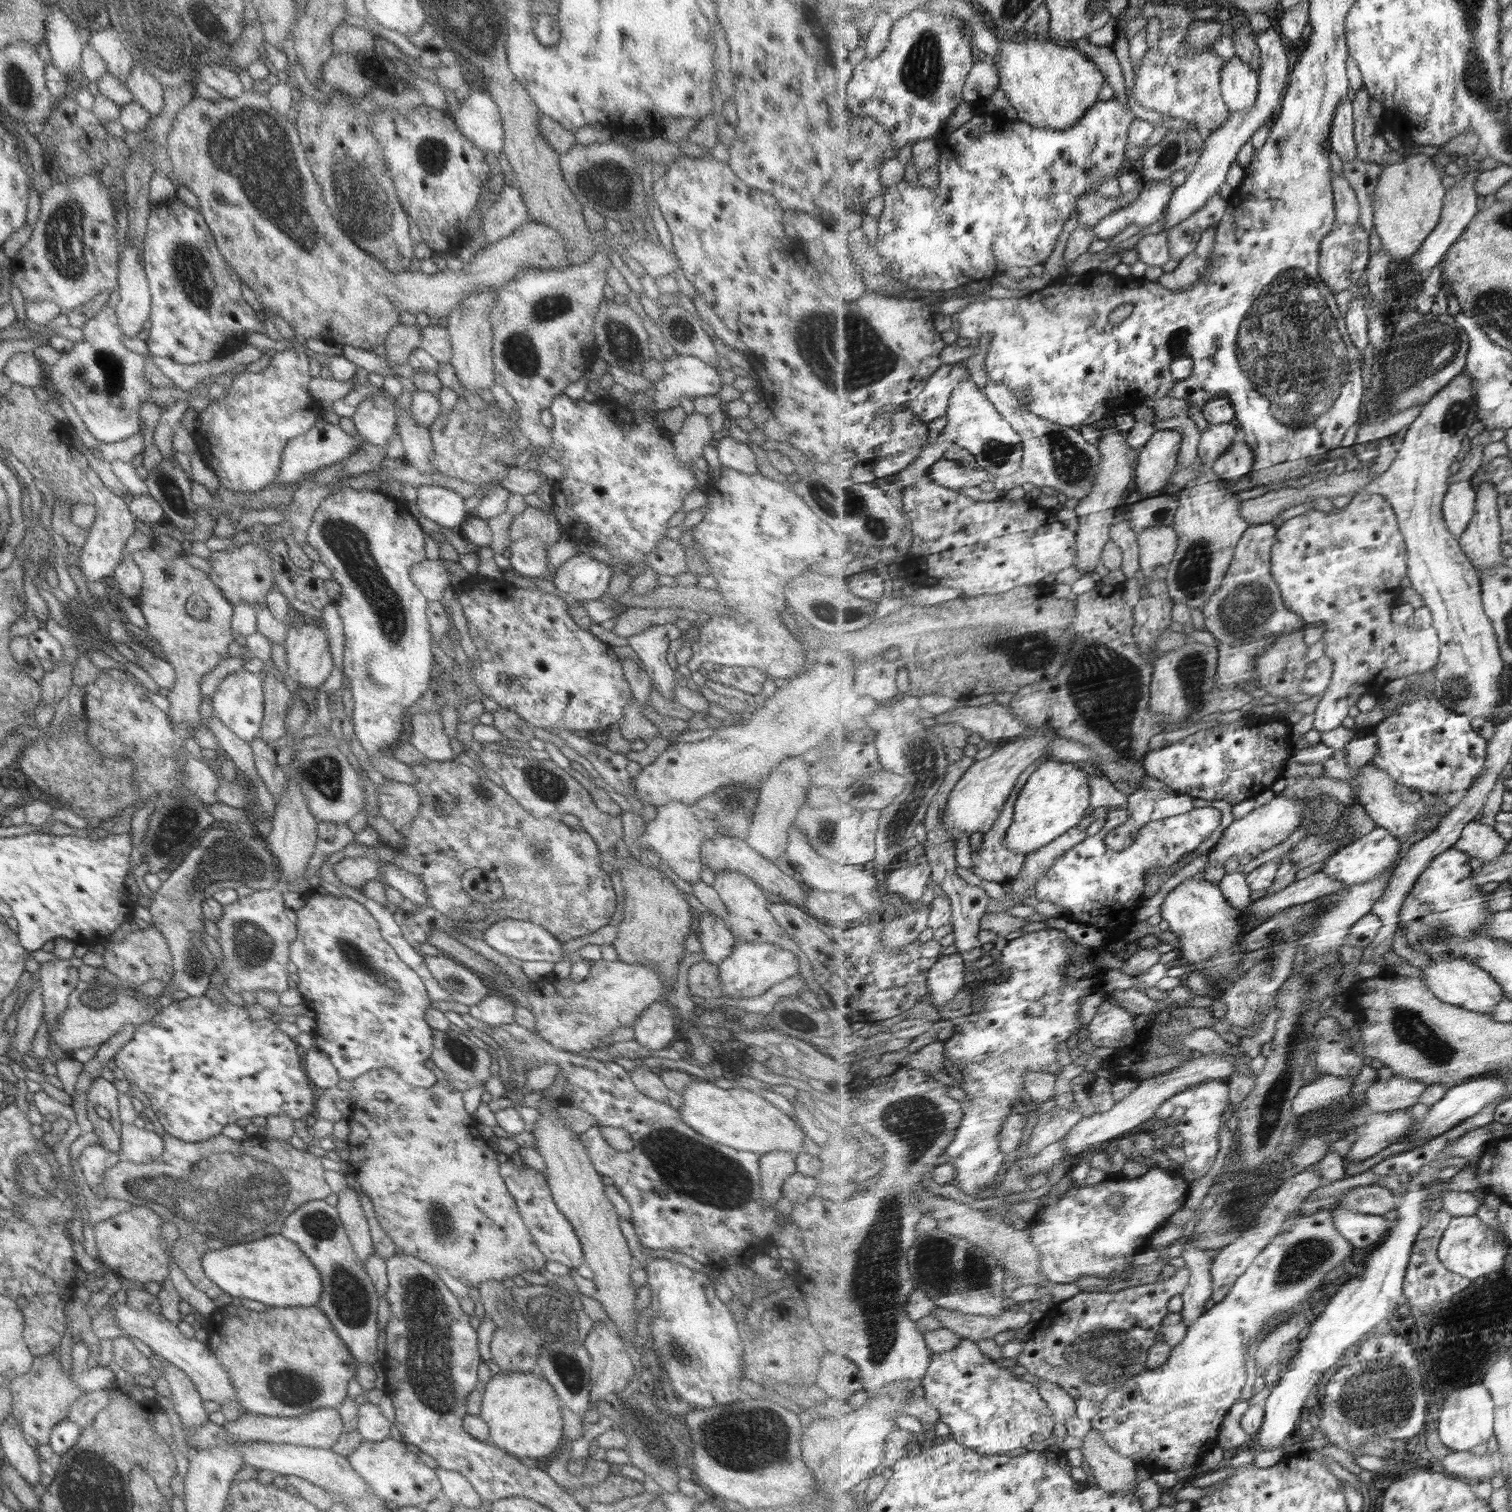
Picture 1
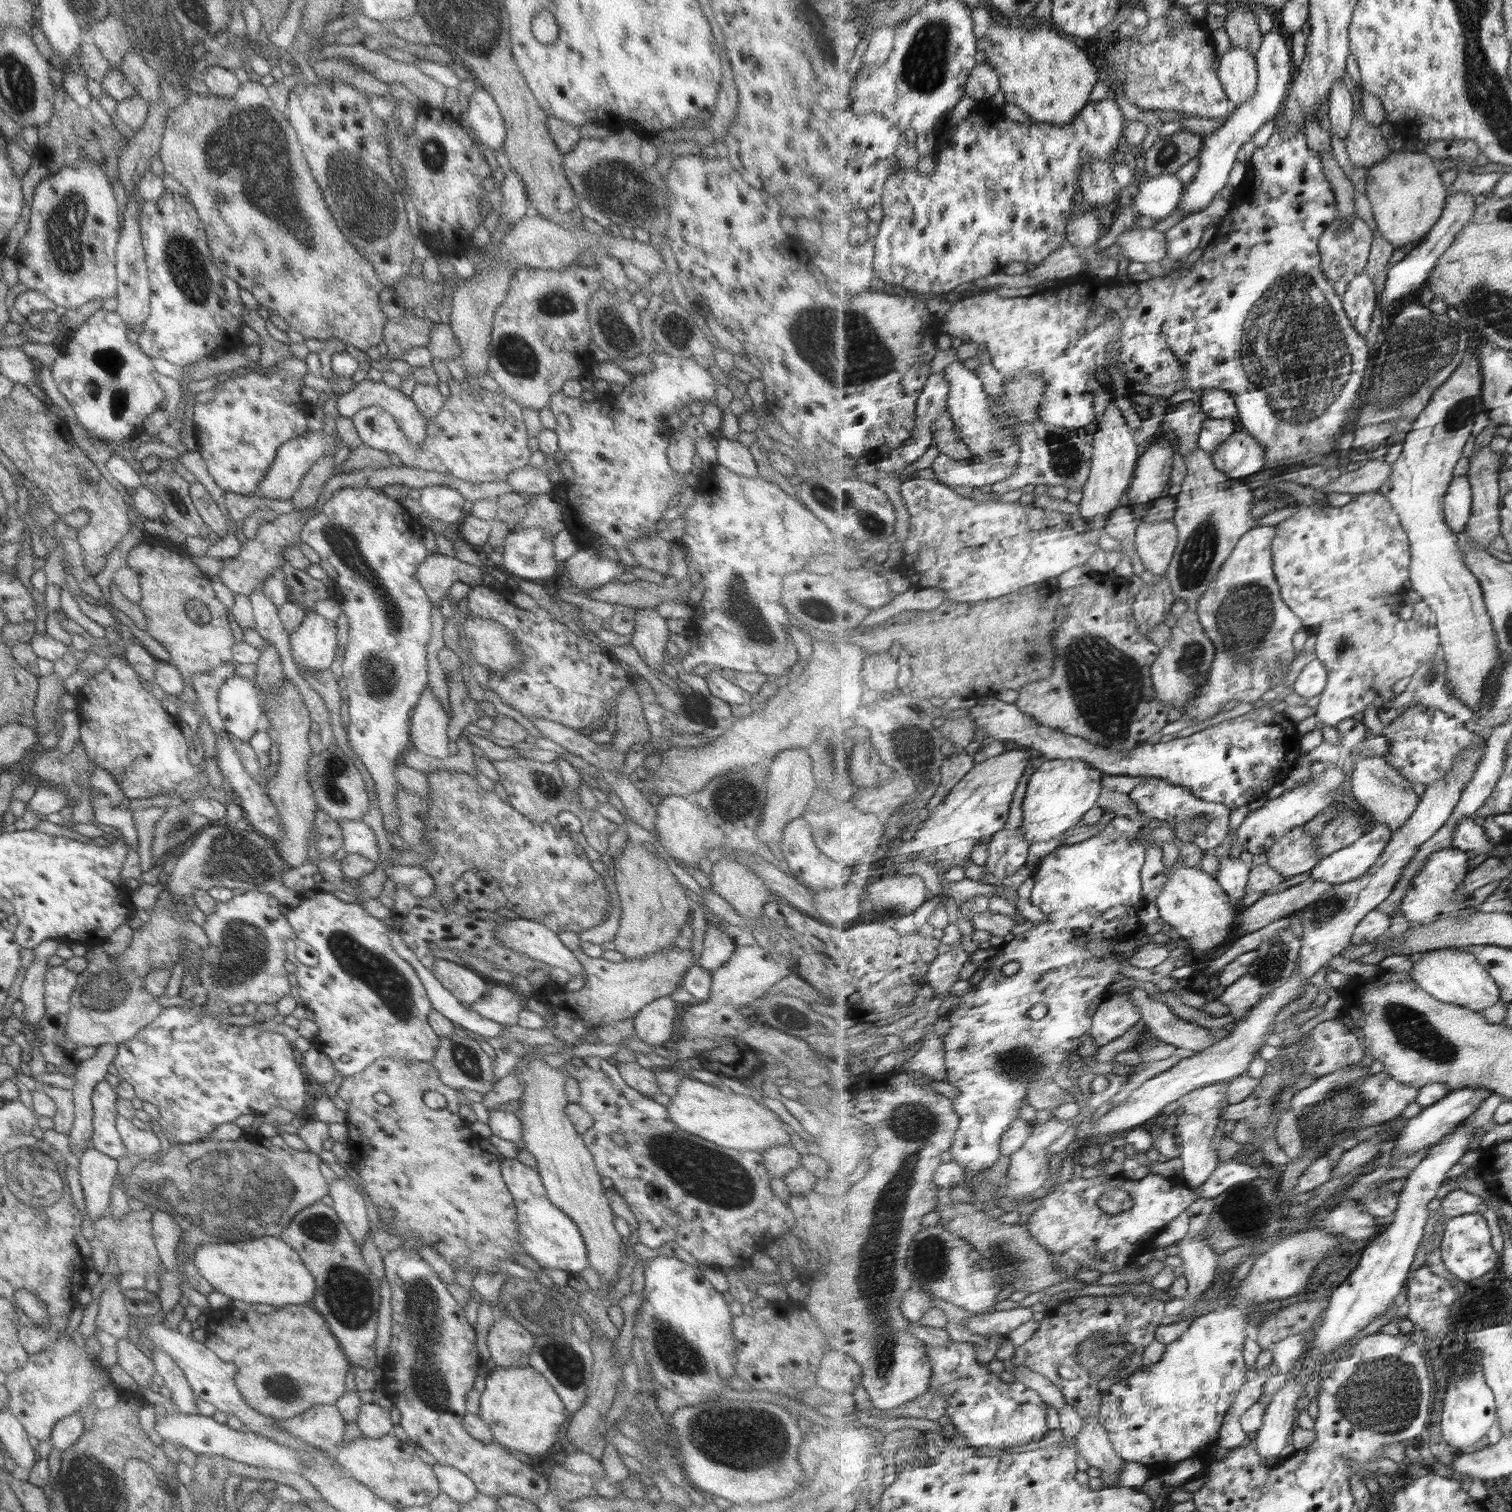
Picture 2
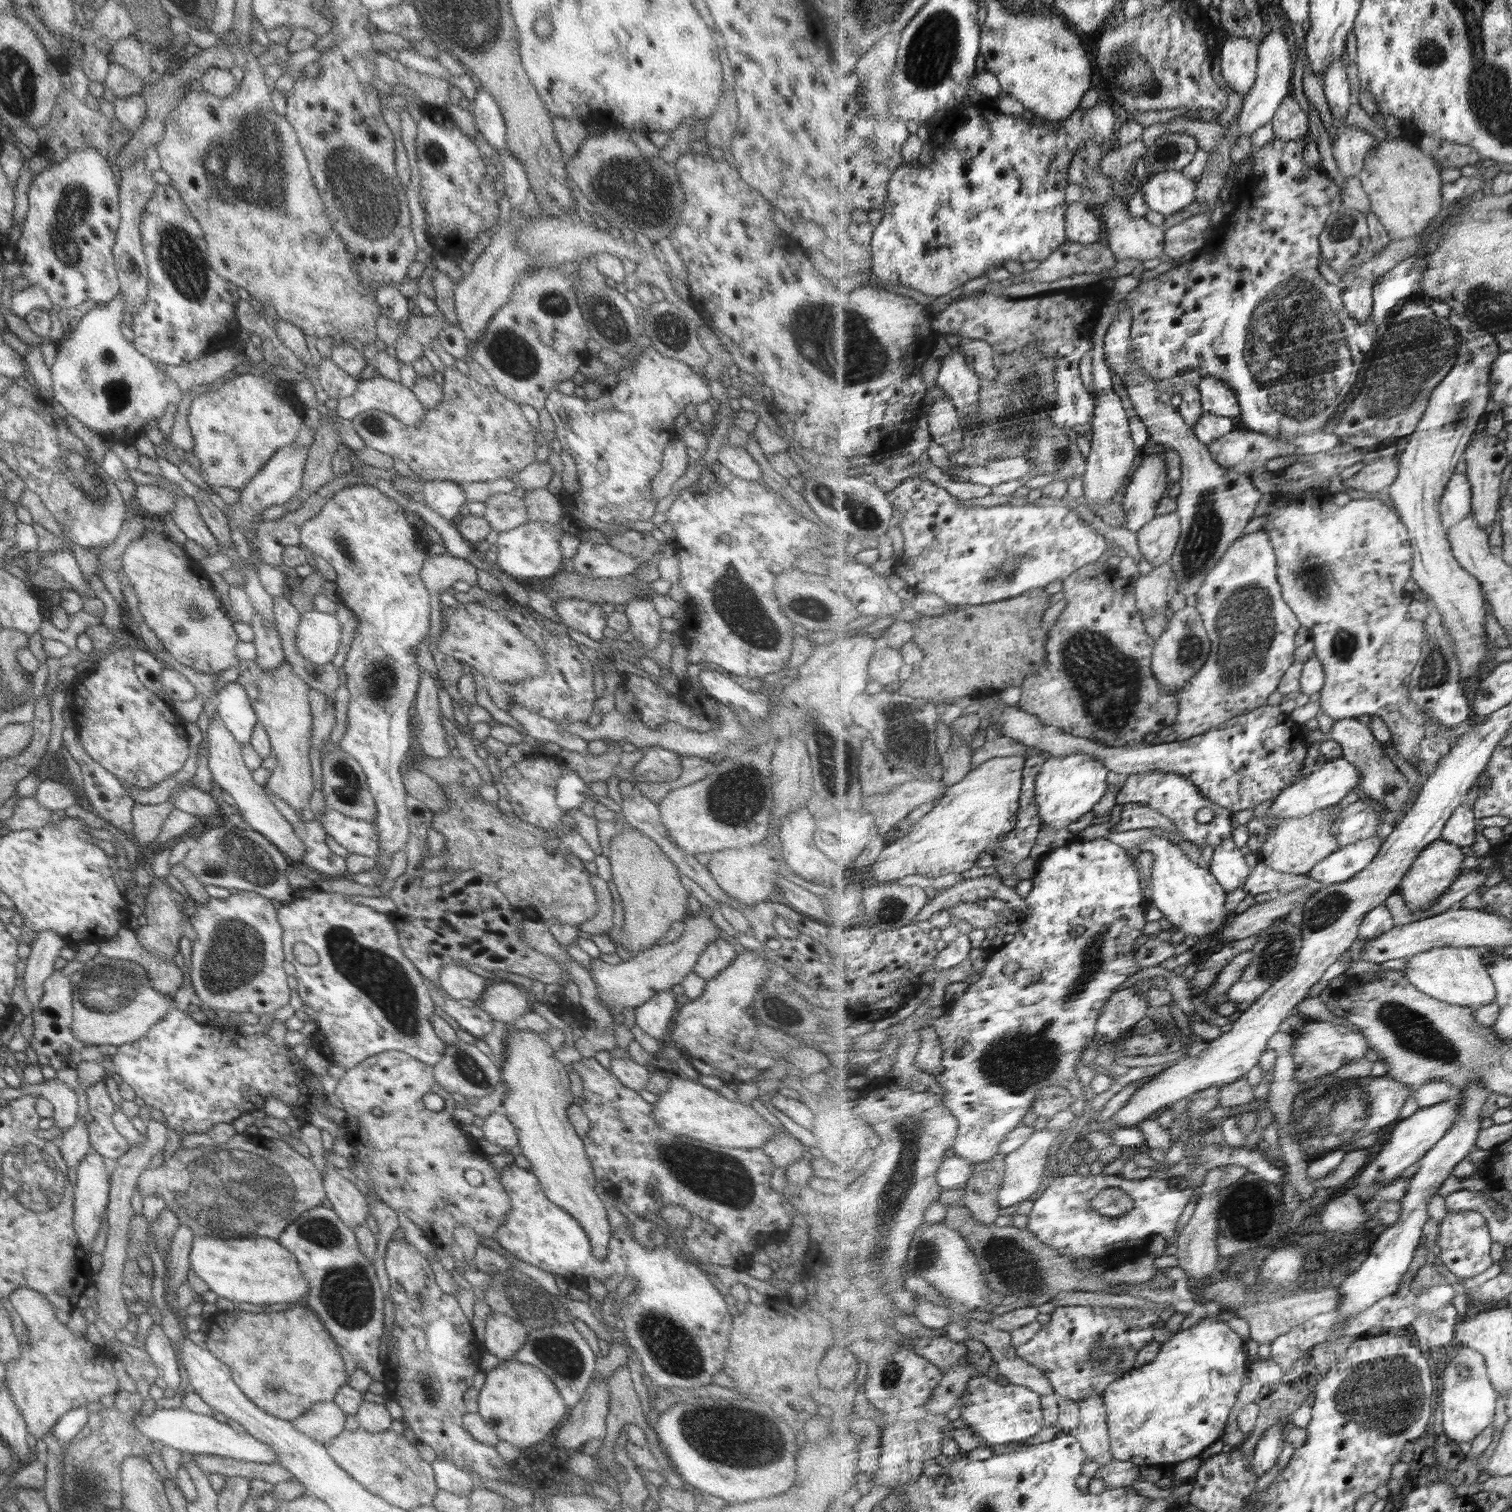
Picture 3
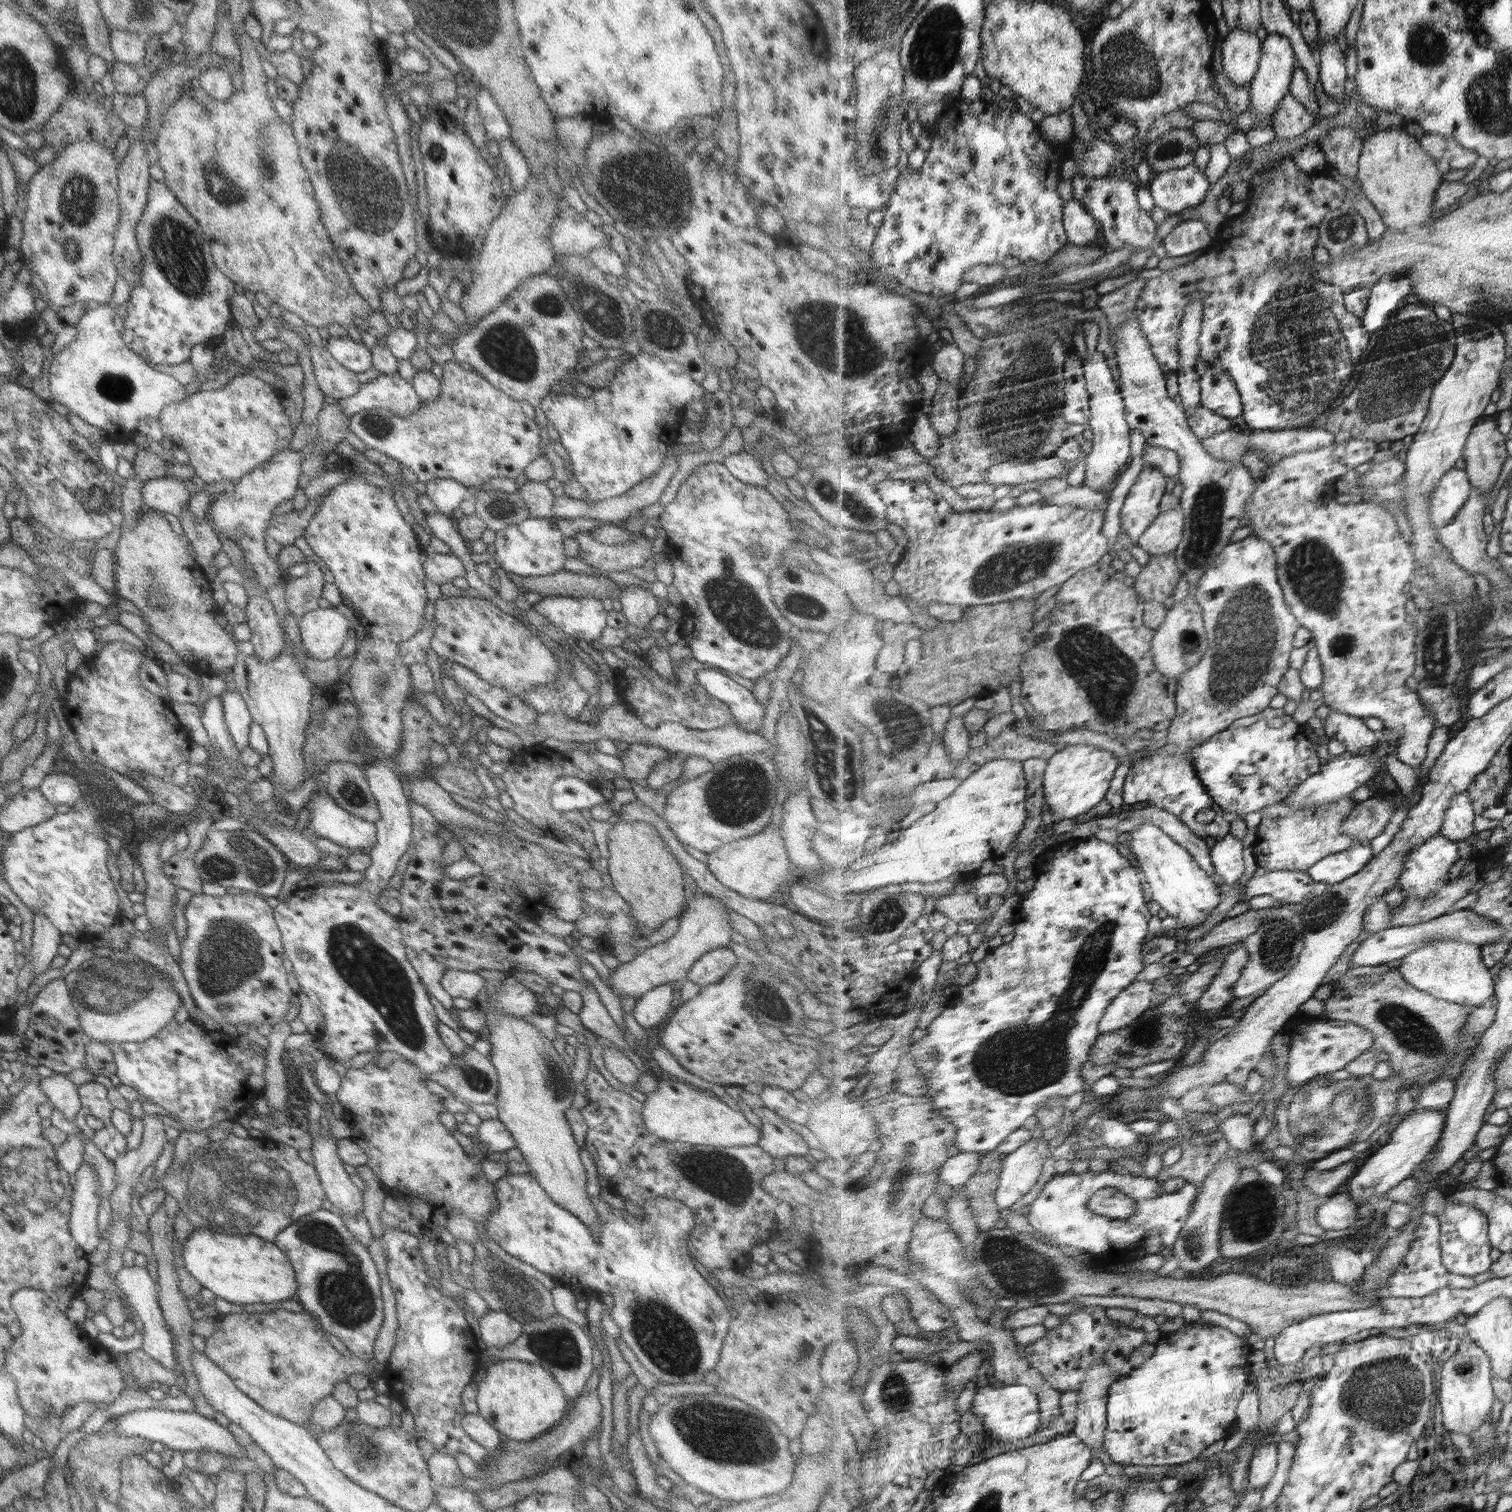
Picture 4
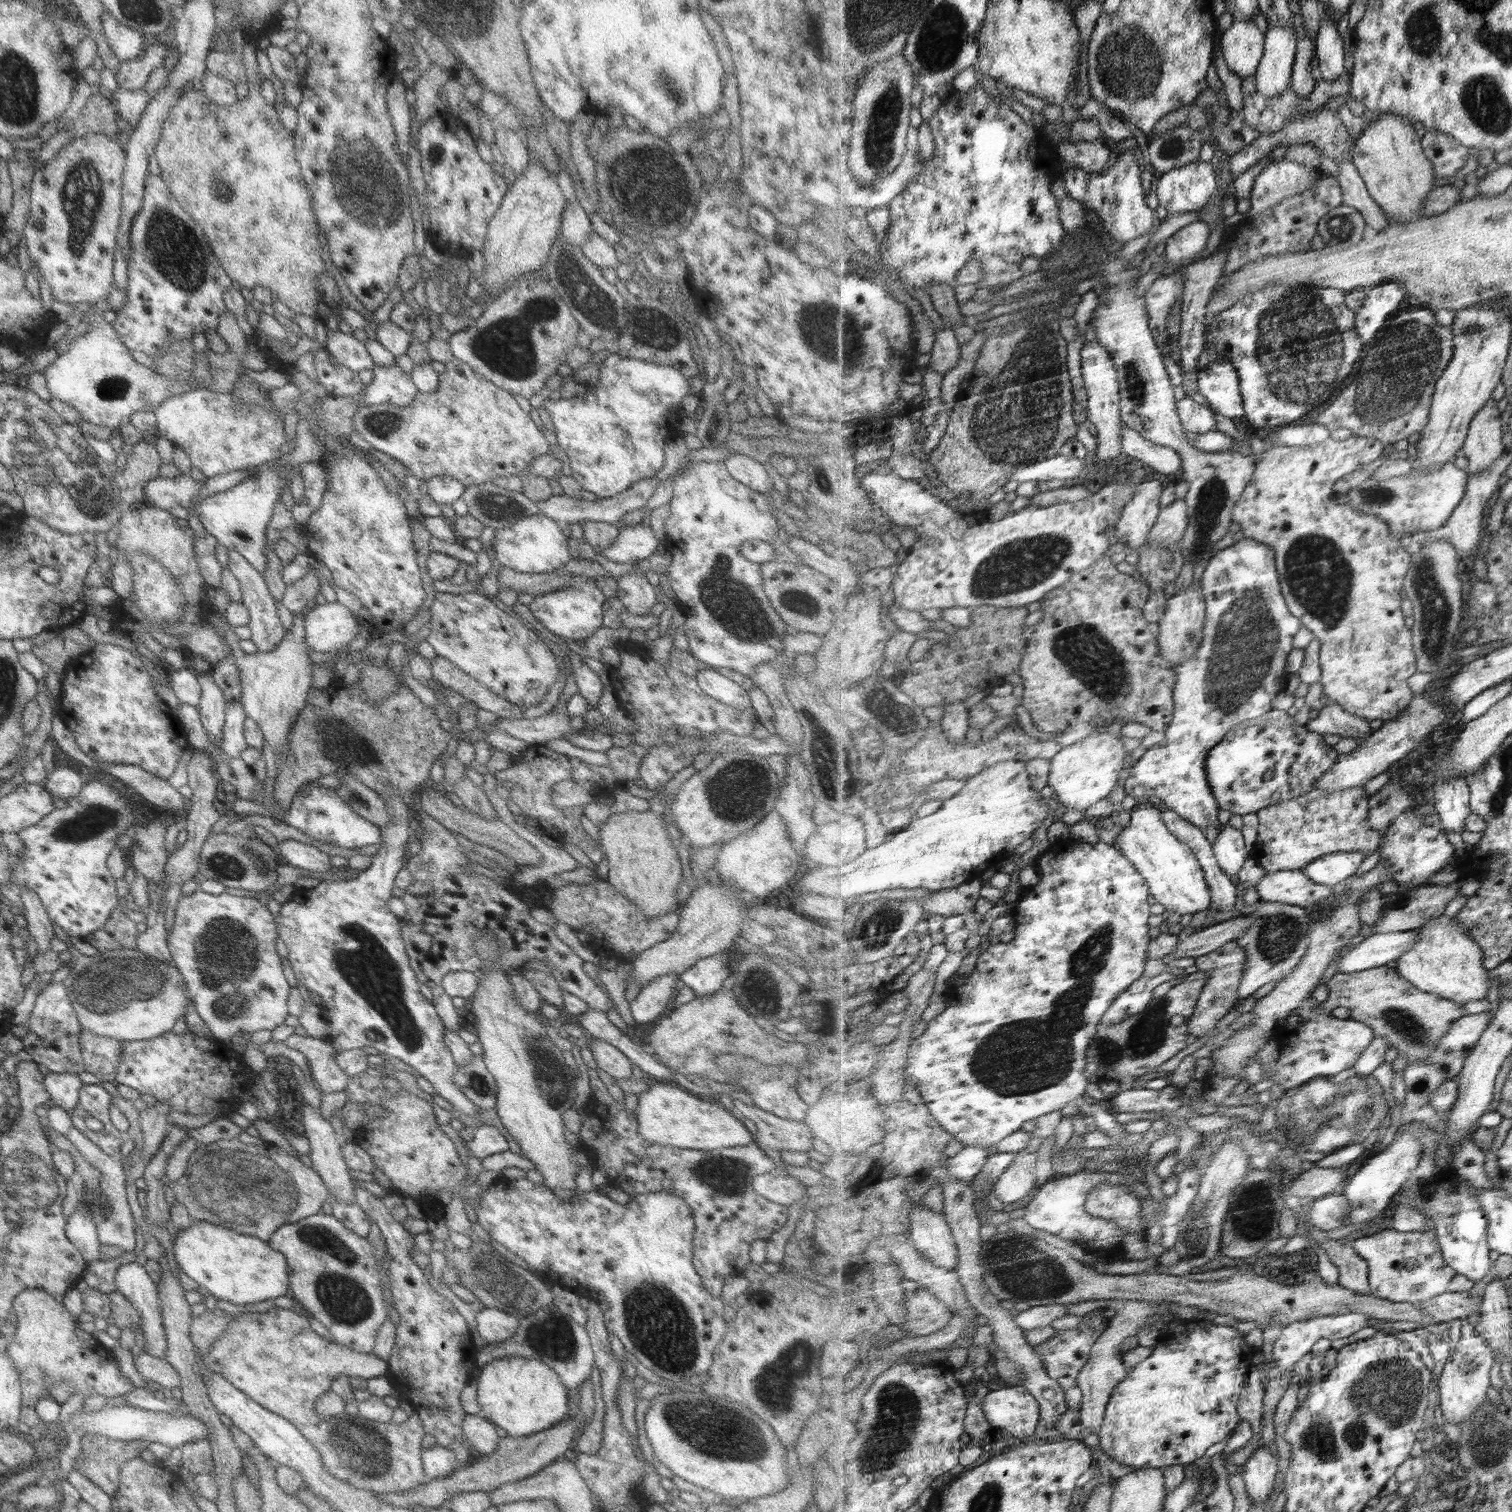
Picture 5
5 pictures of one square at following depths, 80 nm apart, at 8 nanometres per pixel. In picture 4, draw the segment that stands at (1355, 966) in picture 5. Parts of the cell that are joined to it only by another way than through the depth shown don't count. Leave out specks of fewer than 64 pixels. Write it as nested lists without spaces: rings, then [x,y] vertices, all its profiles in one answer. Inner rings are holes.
[[[1455,910],[1450,914],[1440,916],[1433,921],[1415,924],[1415,926],[1390,927],[1388,930],[1379,932],[1361,943],[1354,952],[1349,968],[1355,966],[1383,966],[1395,960],[1403,960],[1409,954],[1427,947],[1429,943],[1437,941],[1460,941],[1483,947],[1485,944],[1501,941],[1505,931],[1493,919],[1485,918],[1483,915],[1473,912],[1473,910]]]

